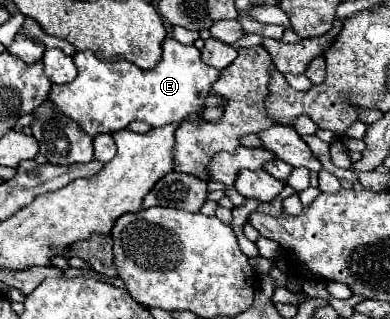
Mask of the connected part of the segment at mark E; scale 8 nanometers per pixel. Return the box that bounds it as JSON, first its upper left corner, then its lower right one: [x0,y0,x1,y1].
[49,38,219,136]

